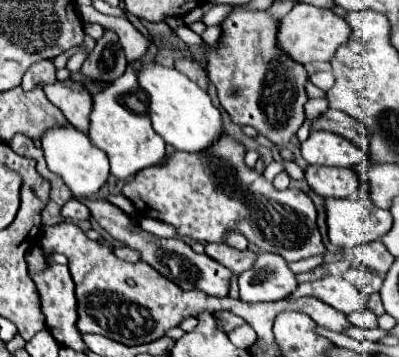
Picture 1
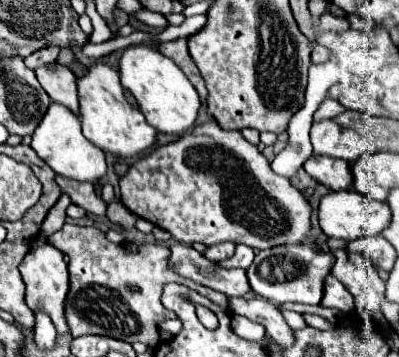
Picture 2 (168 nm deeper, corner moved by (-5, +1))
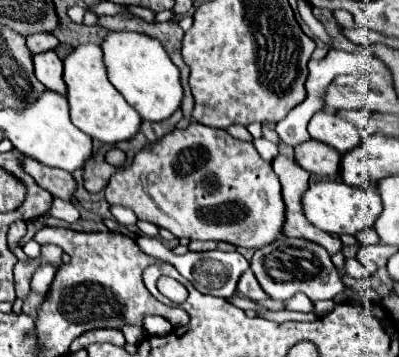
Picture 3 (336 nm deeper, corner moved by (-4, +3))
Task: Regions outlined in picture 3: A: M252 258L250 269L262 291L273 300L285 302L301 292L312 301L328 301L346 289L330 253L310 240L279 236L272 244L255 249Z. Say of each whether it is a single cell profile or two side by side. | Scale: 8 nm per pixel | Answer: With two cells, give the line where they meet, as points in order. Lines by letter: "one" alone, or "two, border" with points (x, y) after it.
A: one

